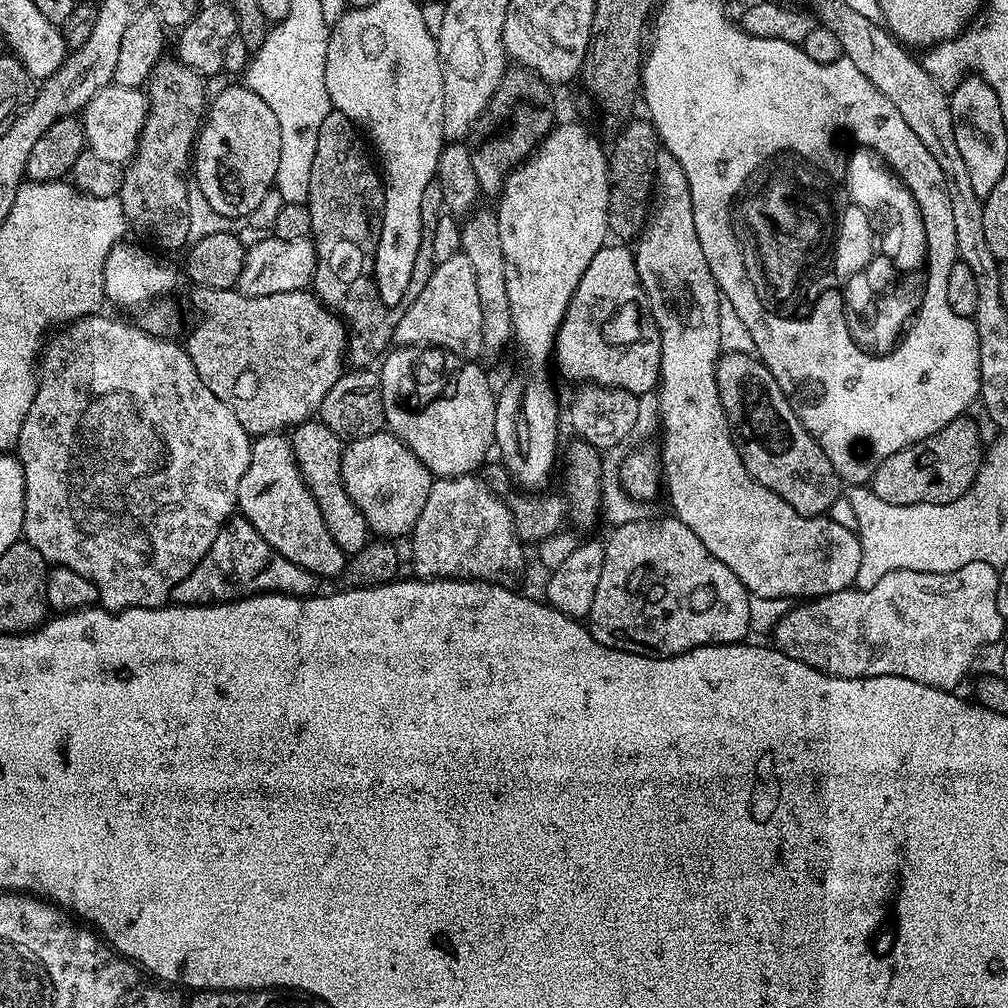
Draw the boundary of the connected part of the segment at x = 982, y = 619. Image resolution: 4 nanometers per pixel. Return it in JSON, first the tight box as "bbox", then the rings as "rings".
{"bbox":[774,562,1006,690],"rings":[[[970,562],[953,572],[919,572],[918,570],[894,570],[890,574],[882,574],[878,582],[869,588],[851,587],[846,590],[838,590],[829,596],[818,596],[809,599],[801,608],[789,607],[786,613],[774,629],[775,647],[794,658],[798,662],[806,662],[814,670],[818,670],[827,676],[837,676],[838,678],[866,678],[868,676],[897,676],[906,678],[914,682],[922,682],[931,688],[943,688],[945,690],[959,689],[959,684],[963,682],[964,675],[977,663],[980,651],[984,646],[991,643],[998,643],[1004,635],[1006,621],[998,610],[998,586],[1000,585],[1000,573],[997,565],[986,562]]]}

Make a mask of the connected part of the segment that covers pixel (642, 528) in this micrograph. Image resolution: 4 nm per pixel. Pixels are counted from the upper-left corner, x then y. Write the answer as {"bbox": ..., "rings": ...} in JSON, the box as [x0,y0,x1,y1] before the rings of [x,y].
{"bbox":[586,518,750,656],"rings":[[[649,518],[639,520],[638,522],[630,522],[629,524],[620,524],[611,529],[612,537],[606,540],[604,544],[604,565],[602,566],[602,578],[598,578],[598,586],[594,590],[594,606],[590,606],[586,617],[586,627],[591,632],[598,643],[607,648],[613,648],[619,652],[633,652],[639,656],[680,656],[684,652],[693,652],[696,648],[701,648],[707,644],[739,644],[745,639],[744,635],[750,632],[750,595],[747,588],[738,578],[738,574],[734,574],[734,570],[730,570],[730,566],[726,566],[722,562],[718,562],[718,558],[714,558],[714,554],[710,554],[710,550],[706,550],[706,546],[702,546],[702,542],[698,542],[698,534],[694,534],[694,530],[690,530],[690,526],[686,526],[681,520],[669,518],[669,520],[655,520]]]}

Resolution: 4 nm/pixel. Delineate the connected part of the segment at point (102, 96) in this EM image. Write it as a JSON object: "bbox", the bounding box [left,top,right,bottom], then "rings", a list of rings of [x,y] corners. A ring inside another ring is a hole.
{"bbox":[82,82,148,165],"rings":[[[115,82],[107,84],[84,108],[82,123],[87,151],[106,158],[106,162],[127,165],[140,146],[140,135],[148,117],[148,97],[140,88],[122,86]]]}

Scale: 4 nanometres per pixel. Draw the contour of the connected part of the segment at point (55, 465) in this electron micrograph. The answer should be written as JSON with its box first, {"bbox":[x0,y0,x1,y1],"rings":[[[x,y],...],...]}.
{"bbox":[14,315,252,612],"rings":[[[104,315],[85,316],[83,320],[71,321],[63,330],[57,331],[60,333],[53,340],[51,337],[43,349],[42,359],[38,364],[40,381],[36,390],[36,397],[28,411],[28,417],[24,419],[24,425],[20,431],[20,437],[16,440],[16,447],[14,449],[20,465],[24,468],[24,477],[26,478],[24,530],[22,536],[30,546],[34,546],[34,550],[38,550],[38,554],[42,554],[42,558],[47,560],[49,565],[69,568],[74,570],[74,574],[82,574],[82,578],[90,578],[90,582],[94,582],[94,586],[98,586],[100,604],[107,608],[109,612],[125,612],[128,608],[162,608],[169,603],[174,586],[178,586],[178,582],[182,582],[186,577],[195,572],[197,566],[202,562],[202,558],[210,550],[210,546],[214,546],[214,538],[218,538],[218,530],[222,530],[222,526],[227,520],[231,520],[237,511],[238,482],[242,482],[242,474],[246,474],[246,470],[250,466],[252,440],[249,437],[248,431],[242,426],[242,422],[238,422],[238,418],[234,418],[234,410],[230,410],[230,406],[226,406],[226,402],[214,398],[214,394],[210,394],[210,390],[206,390],[202,378],[198,378],[198,370],[194,370],[187,351],[181,345],[179,348],[172,341],[172,338],[153,336],[151,332],[143,327],[137,326],[137,328],[131,328],[130,325],[123,324],[120,320],[111,320],[110,317]]]}

